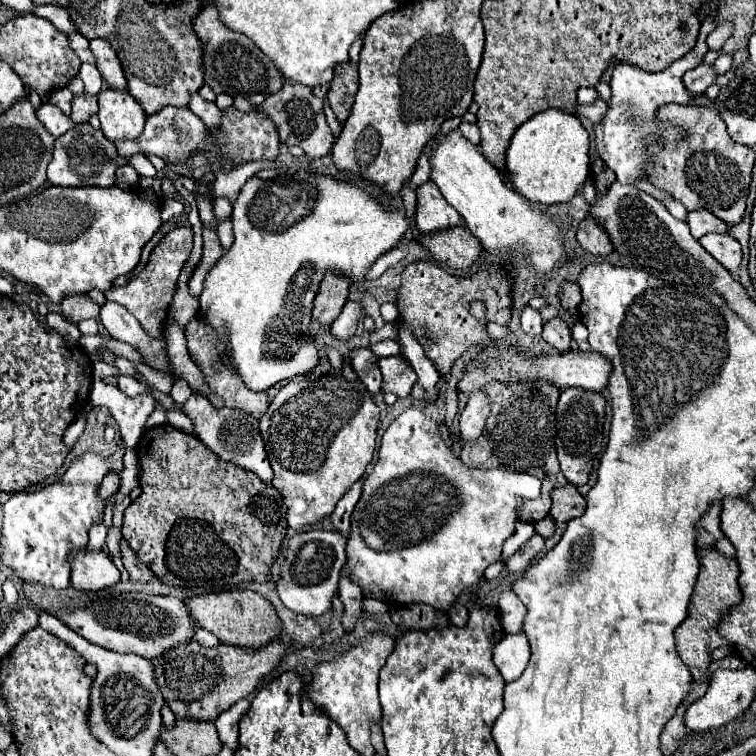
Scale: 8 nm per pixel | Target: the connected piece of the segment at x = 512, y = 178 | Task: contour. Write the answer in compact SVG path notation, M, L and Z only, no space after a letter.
M546 109L522 123L512 135L502 177L532 203L566 203L589 178L589 145L589 134L576 115L568 115L560 109Z

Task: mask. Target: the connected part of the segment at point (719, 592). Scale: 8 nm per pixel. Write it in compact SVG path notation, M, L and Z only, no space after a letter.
M710 549L710 553L698 551L698 557L700 557L700 573L698 573L696 589L690 601L690 615L676 629L676 649L680 659L690 667L694 681L702 683L708 675L708 665L712 663L712 657L710 657L712 651L718 647L730 647L730 641L726 641L718 633L718 625L722 623L726 611L730 611L742 601L742 591L738 587L740 569L736 559L726 559L724 555L716 553L716 549Z

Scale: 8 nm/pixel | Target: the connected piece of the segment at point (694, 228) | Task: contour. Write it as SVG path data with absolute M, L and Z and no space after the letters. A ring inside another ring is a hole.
M698 209L698 211L688 213L686 223L688 223L694 239L700 239L706 233L726 233L728 231L728 225L724 221L720 221L718 217L714 217L706 209Z

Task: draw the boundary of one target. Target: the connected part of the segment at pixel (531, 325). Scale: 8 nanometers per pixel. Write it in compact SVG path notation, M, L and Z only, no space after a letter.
M524 307L522 309L522 315L520 315L520 325L522 325L522 331L528 333L528 335L540 335L542 333L542 317L536 309L532 307Z

